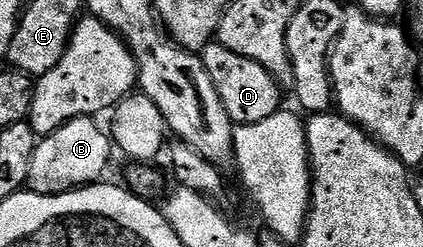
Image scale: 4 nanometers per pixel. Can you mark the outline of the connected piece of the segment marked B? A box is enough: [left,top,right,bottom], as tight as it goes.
[27,118,114,194]

